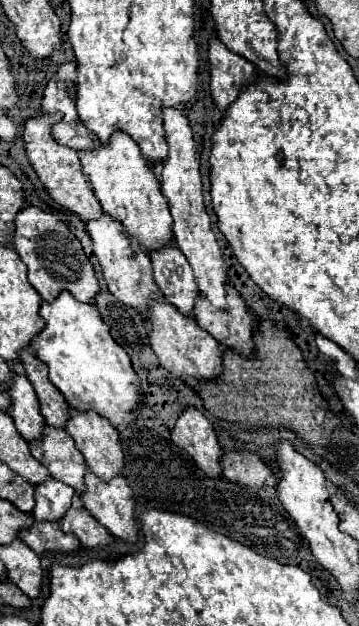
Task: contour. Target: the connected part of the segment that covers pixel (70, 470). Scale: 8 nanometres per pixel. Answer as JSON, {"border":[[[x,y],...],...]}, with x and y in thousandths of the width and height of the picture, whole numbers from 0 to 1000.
{"border":[[[125,677],[114,703],[97,703],[92,709],[81,706],[81,716],[92,728],[114,735],[114,741],[125,741],[148,764],[175,767],[209,786],[231,786],[231,760],[242,744],[209,706],[175,684]]]}

